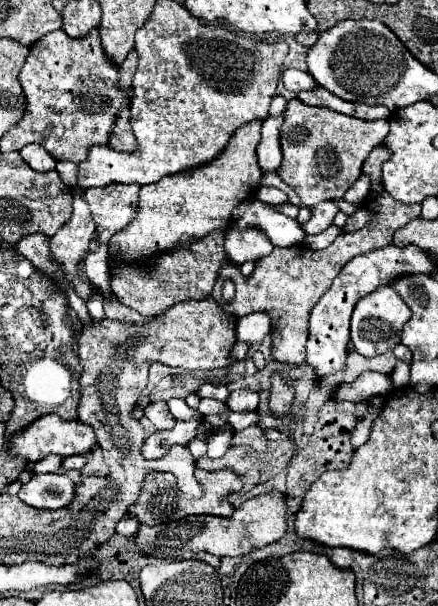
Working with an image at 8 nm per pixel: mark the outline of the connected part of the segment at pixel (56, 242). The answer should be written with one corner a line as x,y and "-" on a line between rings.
75,188
73,192
72,206
72,218
66,226
62,226
50,238
50,250
52,250
54,260
62,264
66,278
70,278
76,292
86,300
92,294
92,284
84,282
78,276
78,262
82,254
86,252
96,228
94,228
88,204
83,198
83,192
78,188

